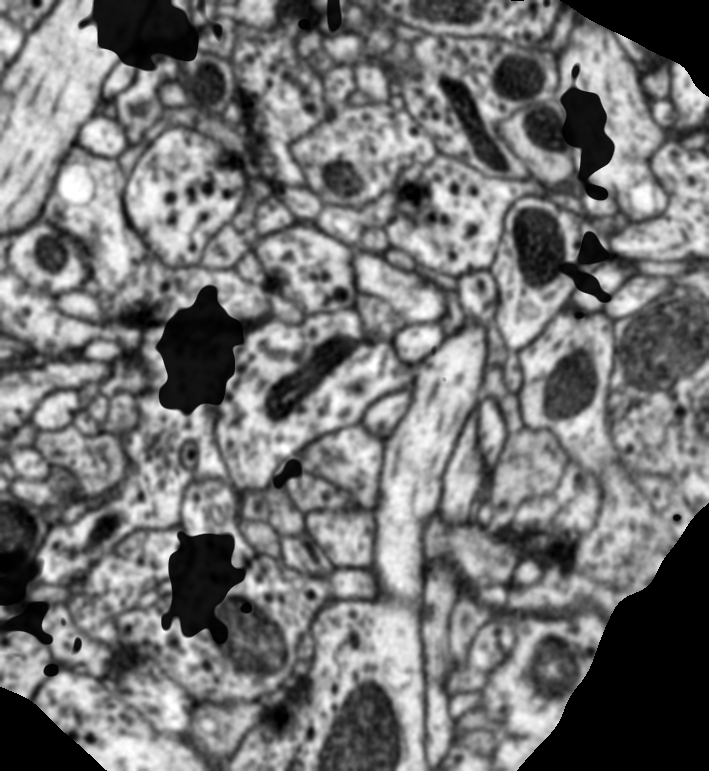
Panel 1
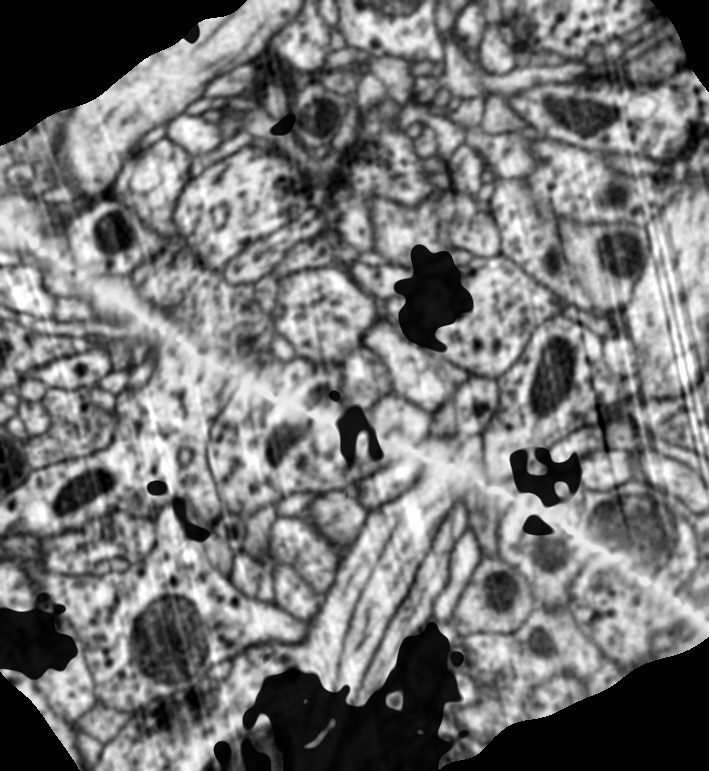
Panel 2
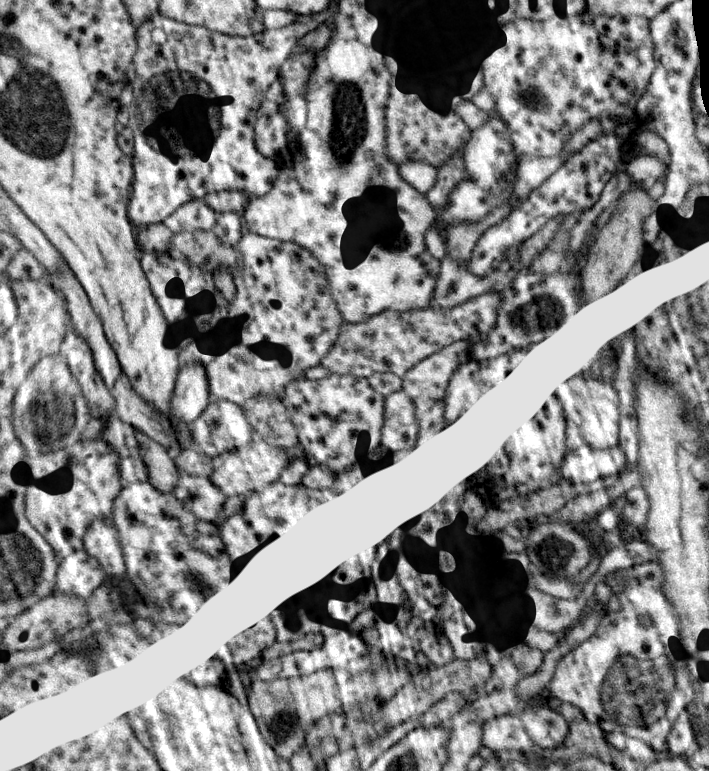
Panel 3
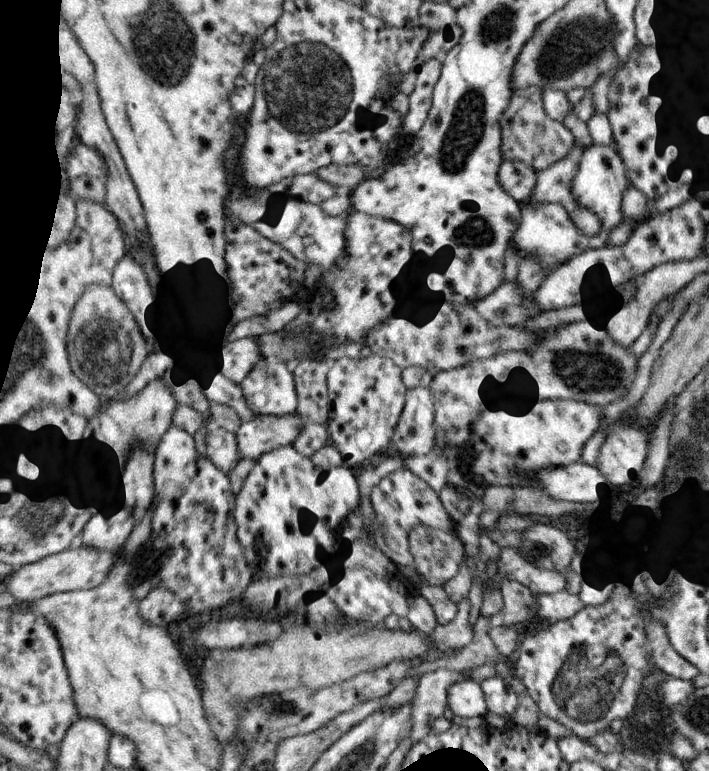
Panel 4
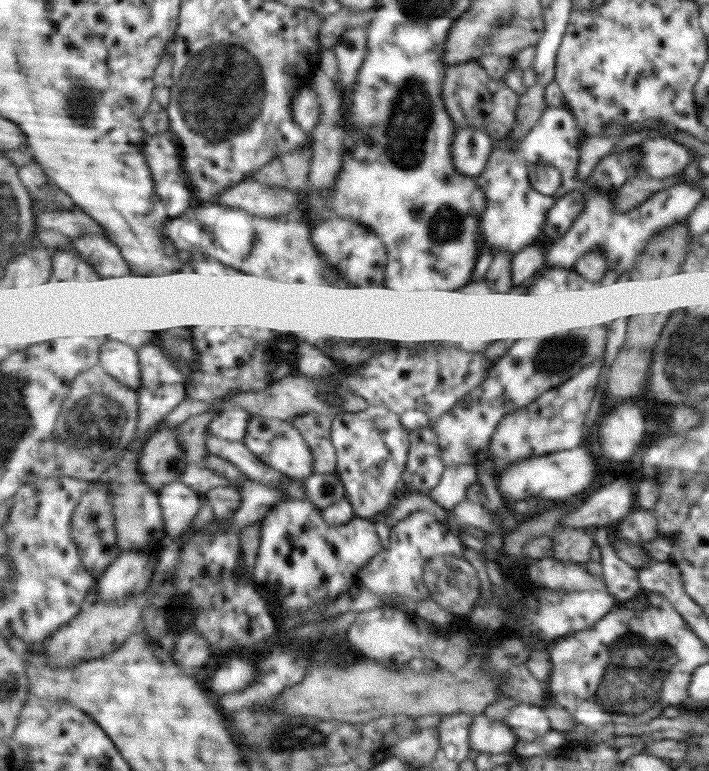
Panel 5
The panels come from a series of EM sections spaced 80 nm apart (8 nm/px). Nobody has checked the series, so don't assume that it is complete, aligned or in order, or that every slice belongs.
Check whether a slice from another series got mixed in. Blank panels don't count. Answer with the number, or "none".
none

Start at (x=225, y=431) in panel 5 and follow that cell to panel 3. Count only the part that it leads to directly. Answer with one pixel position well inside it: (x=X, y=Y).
(x=192, y=392)

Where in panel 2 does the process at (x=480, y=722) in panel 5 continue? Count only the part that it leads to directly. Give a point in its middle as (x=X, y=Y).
(x=496, y=55)

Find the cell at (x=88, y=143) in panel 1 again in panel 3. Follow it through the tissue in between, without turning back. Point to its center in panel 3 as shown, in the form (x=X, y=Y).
(x=588, y=464)

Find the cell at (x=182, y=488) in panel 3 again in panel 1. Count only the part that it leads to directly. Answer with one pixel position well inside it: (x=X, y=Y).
(x=476, y=292)

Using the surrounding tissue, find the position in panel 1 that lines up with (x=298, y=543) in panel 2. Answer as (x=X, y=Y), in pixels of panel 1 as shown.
(x=325, y=490)

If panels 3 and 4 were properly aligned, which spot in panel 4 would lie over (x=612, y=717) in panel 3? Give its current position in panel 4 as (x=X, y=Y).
(x=559, y=708)

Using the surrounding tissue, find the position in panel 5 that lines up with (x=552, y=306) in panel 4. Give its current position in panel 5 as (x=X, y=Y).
(x=533, y=268)

